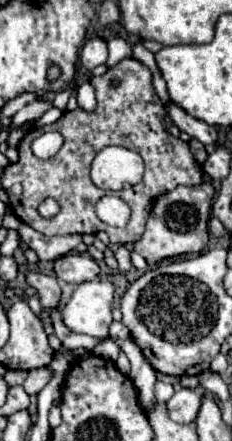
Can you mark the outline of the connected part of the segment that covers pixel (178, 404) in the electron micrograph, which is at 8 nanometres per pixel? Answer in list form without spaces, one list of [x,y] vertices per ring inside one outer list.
[[[181,388],[179,392],[173,394],[173,398],[167,402],[169,418],[177,424],[191,424],[195,416],[199,414],[199,404],[201,404],[201,392],[197,390],[185,390]]]

